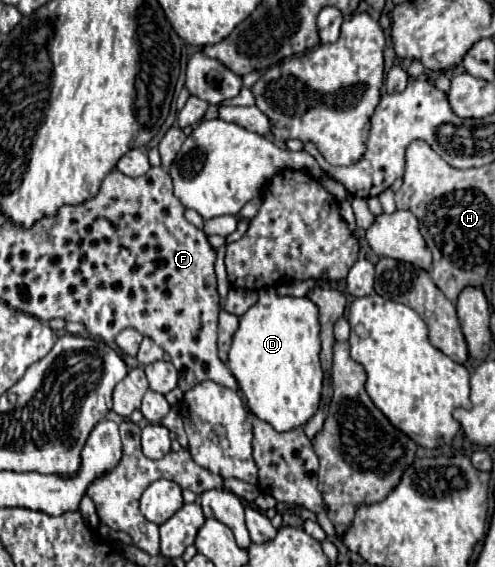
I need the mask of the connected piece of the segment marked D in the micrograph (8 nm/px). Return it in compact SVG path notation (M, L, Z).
M273 287L259 293L259 301L241 315L239 329L233 337L227 367L239 381L245 395L247 409L259 419L271 423L277 431L289 431L293 427L303 427L309 417L317 411L321 403L323 389L323 369L319 361L319 309L309 297L289 297L279 295Z

